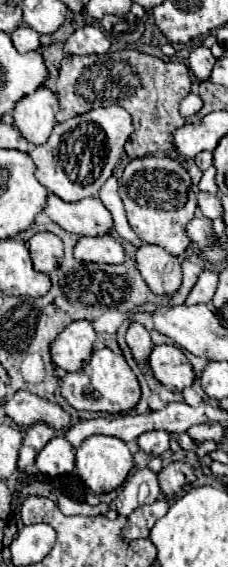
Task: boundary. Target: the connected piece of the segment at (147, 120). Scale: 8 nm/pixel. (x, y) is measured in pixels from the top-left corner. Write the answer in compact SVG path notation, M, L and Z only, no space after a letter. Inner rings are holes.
M137 50L107 52L101 56L69 56L59 68L57 120L65 122L101 104L117 104L125 108L135 122L135 132L125 144L129 158L173 152L173 130L187 124L187 118L179 114L179 102L189 94L189 88L189 72L181 62L163 62Z

